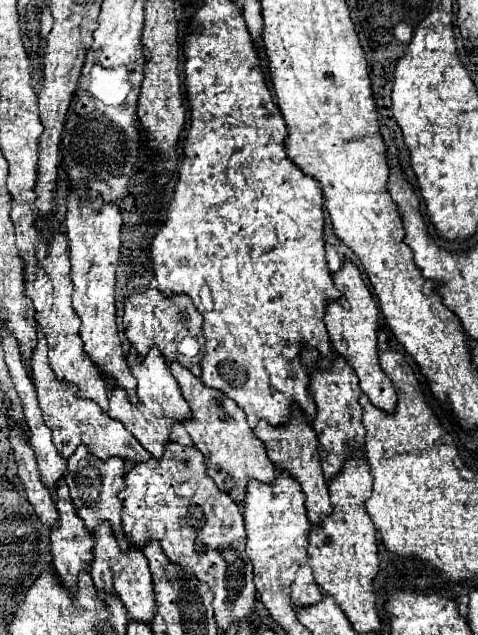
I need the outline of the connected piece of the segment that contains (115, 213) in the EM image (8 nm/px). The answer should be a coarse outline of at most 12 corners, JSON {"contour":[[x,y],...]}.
{"contour":[[67,196],[85,354],[137,404],[115,322],[117,204]]}

